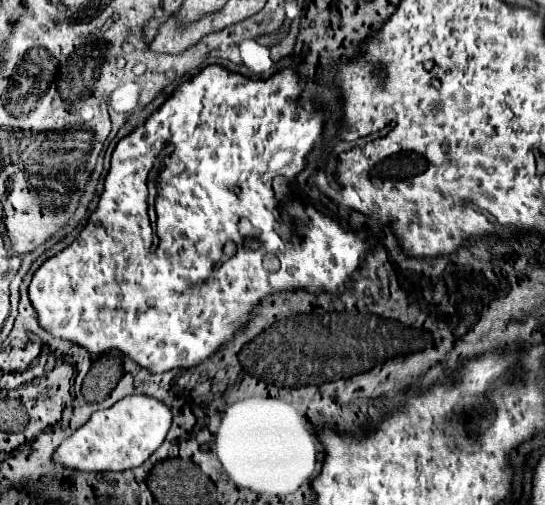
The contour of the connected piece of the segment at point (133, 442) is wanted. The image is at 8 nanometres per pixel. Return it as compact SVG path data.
M130 394L114 406L96 410L92 418L66 438L54 452L52 460L60 466L82 472L128 470L146 462L164 442L172 424L172 410L162 400L144 394Z

